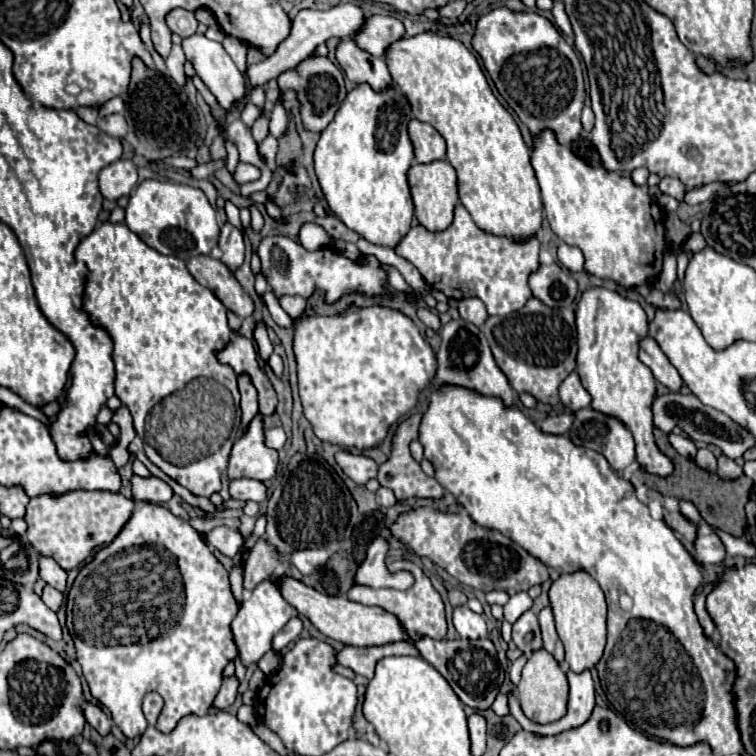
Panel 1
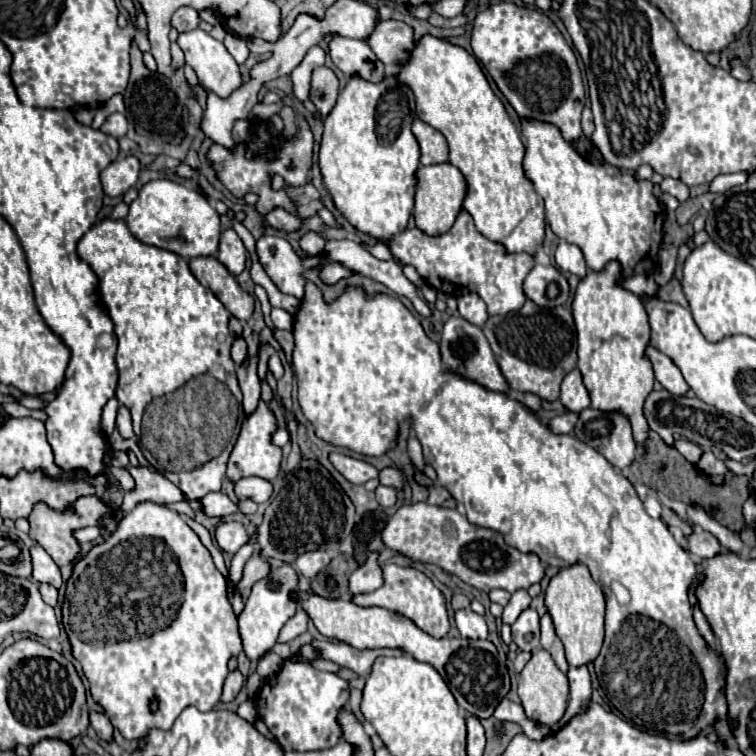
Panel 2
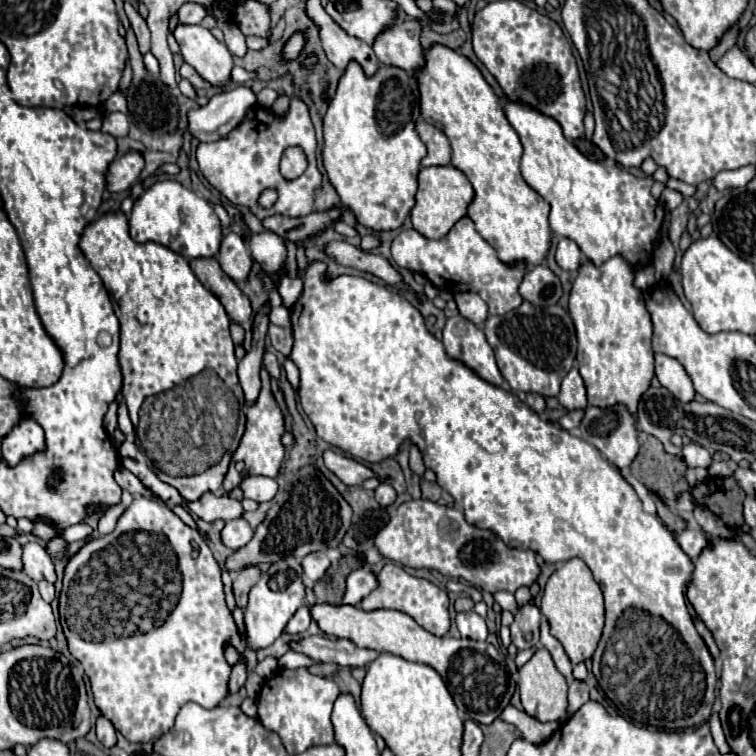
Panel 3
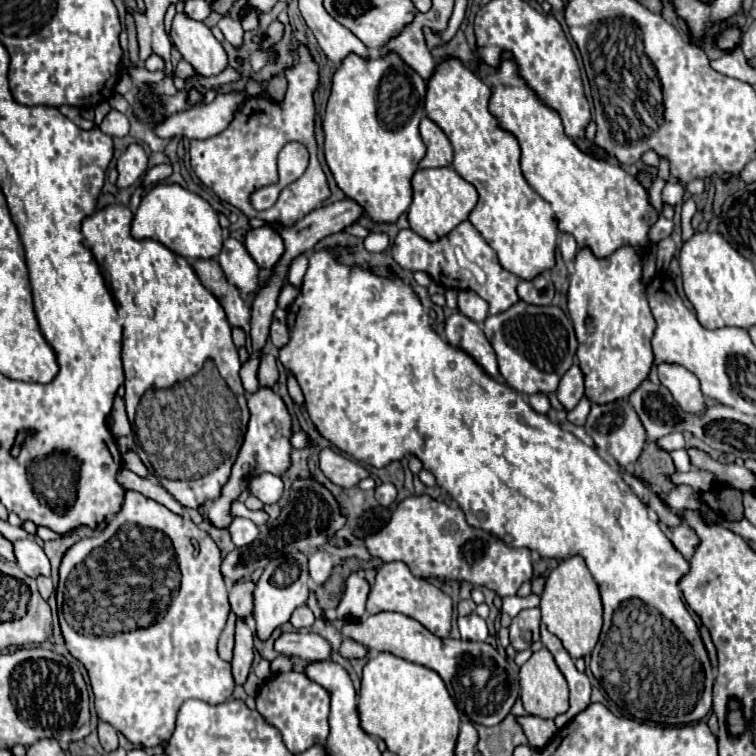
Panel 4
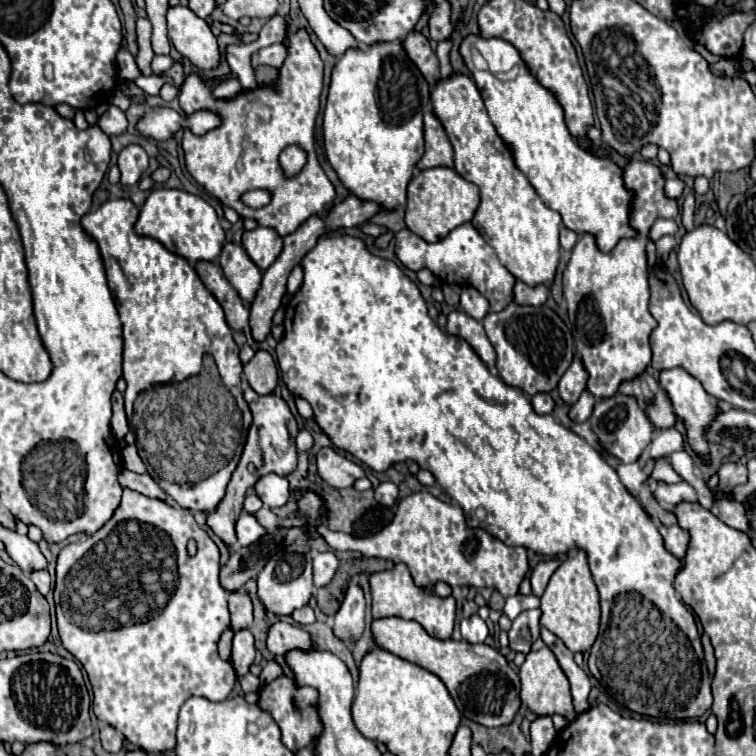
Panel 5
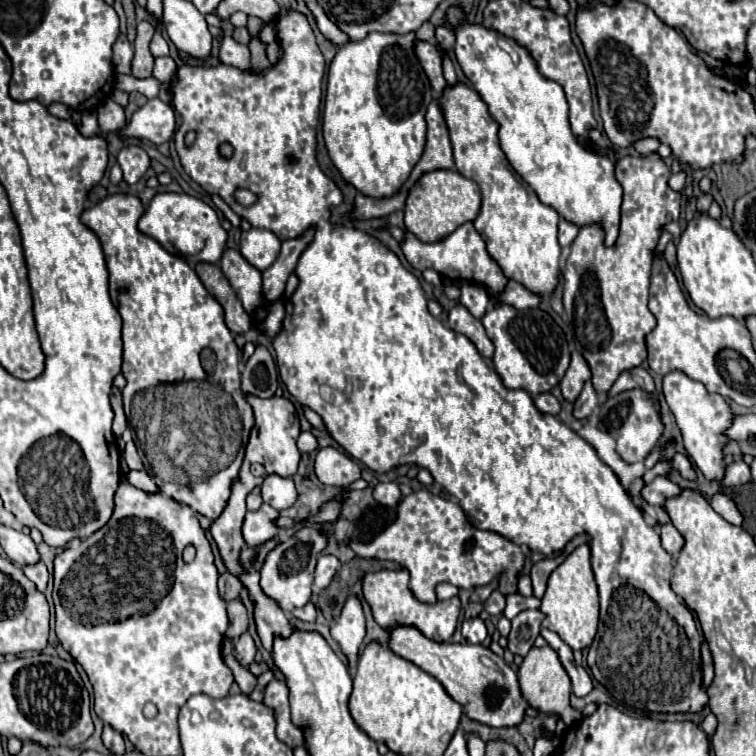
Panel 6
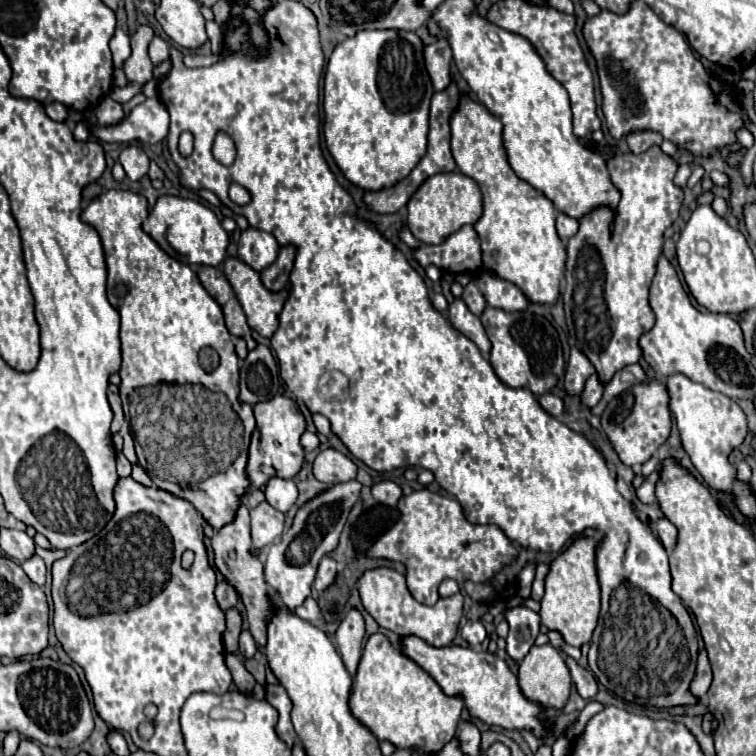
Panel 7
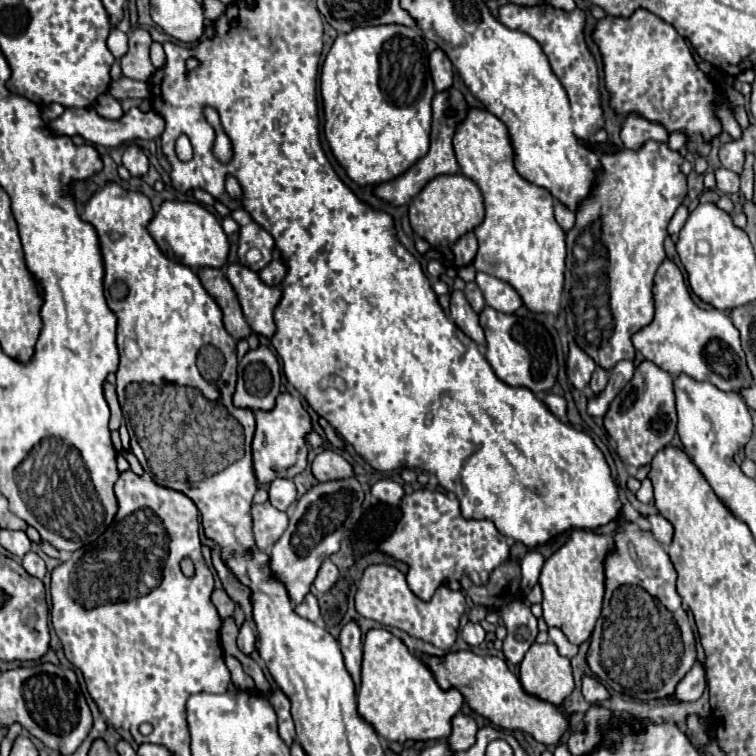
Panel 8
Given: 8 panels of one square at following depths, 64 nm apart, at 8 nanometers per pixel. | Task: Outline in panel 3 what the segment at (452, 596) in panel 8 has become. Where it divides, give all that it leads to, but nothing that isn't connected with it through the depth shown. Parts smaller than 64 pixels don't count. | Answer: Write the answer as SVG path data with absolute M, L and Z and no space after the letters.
M386 564L380 572L378 572L378 586L376 590L372 590L372 594L368 594L360 608L370 612L370 610L380 610L380 608L390 608L390 610L400 610L408 616L412 616L424 630L432 632L434 636L444 636L450 630L450 600L448 594L444 590L440 590L436 584L424 580L424 578L414 578L410 576L404 568L396 566L396 564Z

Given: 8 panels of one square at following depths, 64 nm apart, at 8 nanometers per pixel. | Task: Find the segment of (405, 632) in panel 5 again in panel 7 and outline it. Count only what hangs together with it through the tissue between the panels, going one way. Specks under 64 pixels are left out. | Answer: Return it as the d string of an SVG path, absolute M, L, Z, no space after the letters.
M406 636L402 644L404 654L410 656L416 664L420 664L438 682L444 694L448 696L462 694L464 704L468 706L474 718L480 718L490 726L502 726L506 730L530 730L538 738L546 738L554 730L554 722L544 718L546 708L528 700L520 692L518 678L512 674L508 664L498 656L460 646L434 648L416 636Z

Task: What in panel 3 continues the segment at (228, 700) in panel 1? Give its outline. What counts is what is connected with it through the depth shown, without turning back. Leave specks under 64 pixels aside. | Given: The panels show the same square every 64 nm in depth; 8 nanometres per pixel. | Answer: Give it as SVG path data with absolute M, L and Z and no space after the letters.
M238 652L238 654L240 654L240 660L232 666L232 676L230 676L230 694L238 692L238 688L242 688L244 682L246 682L246 660L244 660L242 652Z

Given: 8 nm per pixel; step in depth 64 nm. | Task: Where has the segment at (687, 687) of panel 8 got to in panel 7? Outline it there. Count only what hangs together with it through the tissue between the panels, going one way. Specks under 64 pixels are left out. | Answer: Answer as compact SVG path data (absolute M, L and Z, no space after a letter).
M705 648L700 650L700 656L698 656L698 662L696 662L696 674L692 678L692 696L694 698L702 698L708 688L710 688L710 682L712 682L712 672L710 672L710 664L708 664L708 656Z

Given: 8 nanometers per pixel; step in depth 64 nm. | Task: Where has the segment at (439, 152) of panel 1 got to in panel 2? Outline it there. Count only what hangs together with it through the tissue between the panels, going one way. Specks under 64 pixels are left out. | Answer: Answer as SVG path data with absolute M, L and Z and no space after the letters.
M414 120L412 124L412 132L420 142L420 162L422 164L442 164L448 162L448 142L446 138L432 126L428 126L422 120Z

